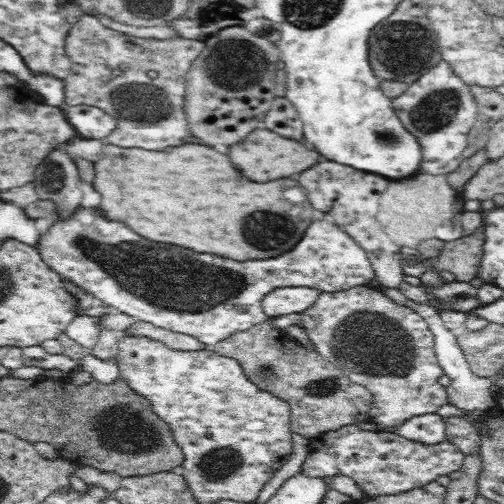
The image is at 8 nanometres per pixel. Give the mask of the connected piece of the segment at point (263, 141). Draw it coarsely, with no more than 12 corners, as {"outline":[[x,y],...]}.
{"outline":[[265,128],[228,146],[244,178],[270,182],[316,164],[316,152]]}

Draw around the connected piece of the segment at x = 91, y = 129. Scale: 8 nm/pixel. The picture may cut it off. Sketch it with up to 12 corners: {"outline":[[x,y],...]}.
{"outline":[[88,104],[65,106],[68,122],[84,138],[102,138],[116,120]]}

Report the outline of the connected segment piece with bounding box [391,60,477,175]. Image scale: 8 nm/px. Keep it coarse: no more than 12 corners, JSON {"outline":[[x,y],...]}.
{"outline":[[444,61],[391,105],[426,150],[420,172],[458,166],[477,124],[468,85]]}

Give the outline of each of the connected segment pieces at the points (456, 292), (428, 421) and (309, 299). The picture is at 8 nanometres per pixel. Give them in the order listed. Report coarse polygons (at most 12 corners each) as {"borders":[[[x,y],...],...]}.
{"borders":[[[400,281],[414,304],[436,312],[467,313],[486,306],[466,281]],[[440,414],[411,418],[397,434],[422,446],[446,441]],[[276,289],[264,298],[269,317],[295,315],[312,306],[320,292]]]}

